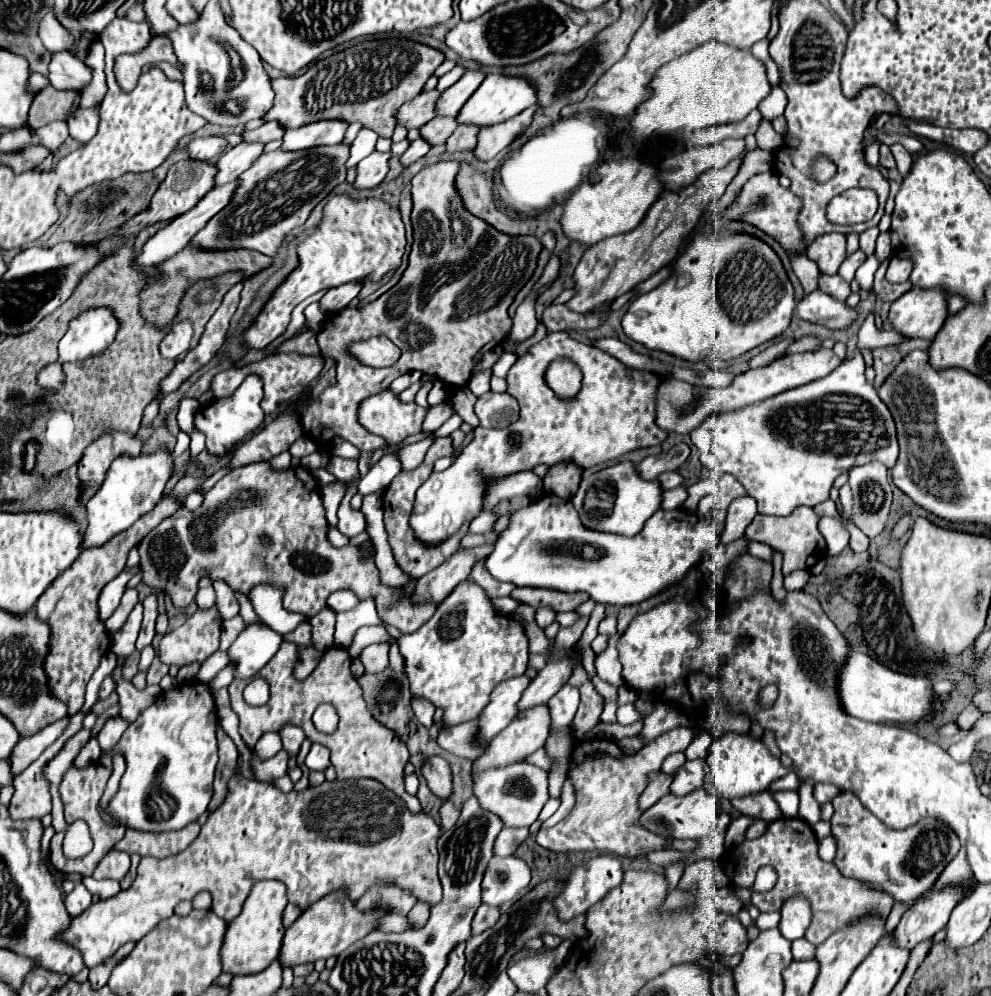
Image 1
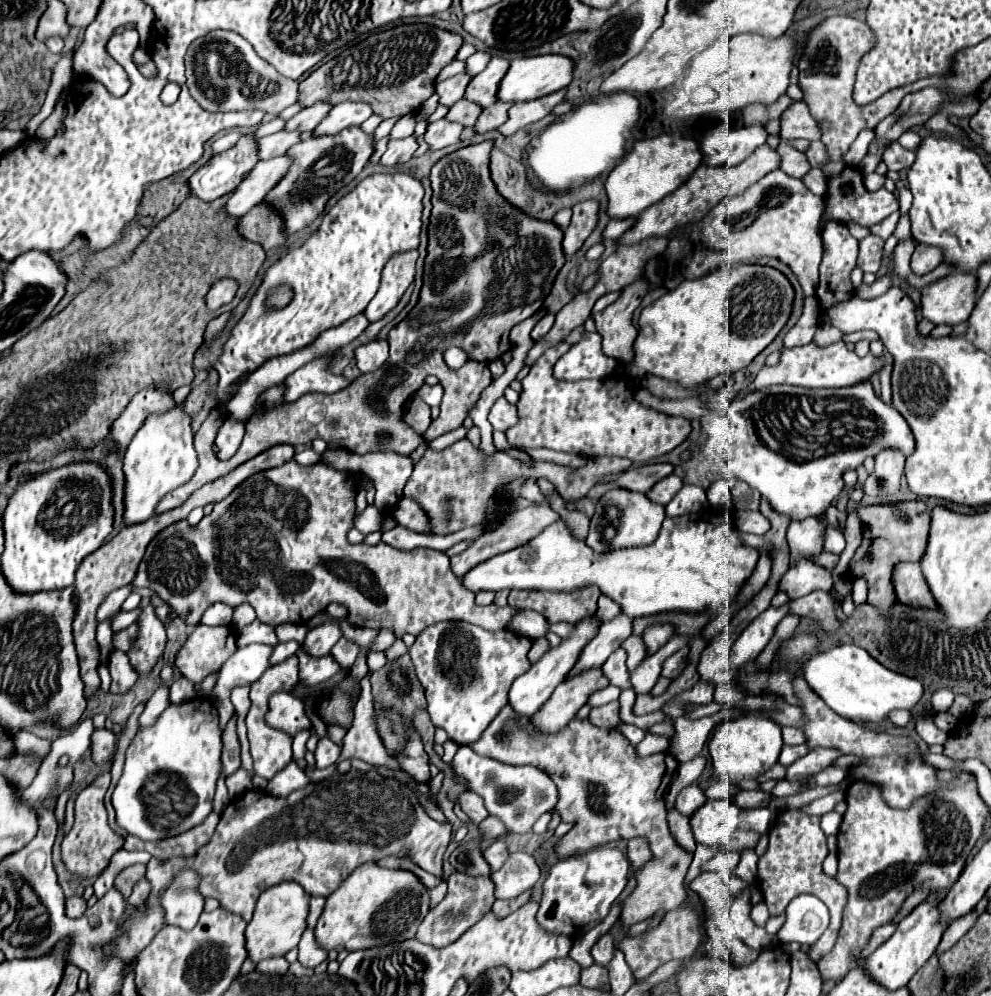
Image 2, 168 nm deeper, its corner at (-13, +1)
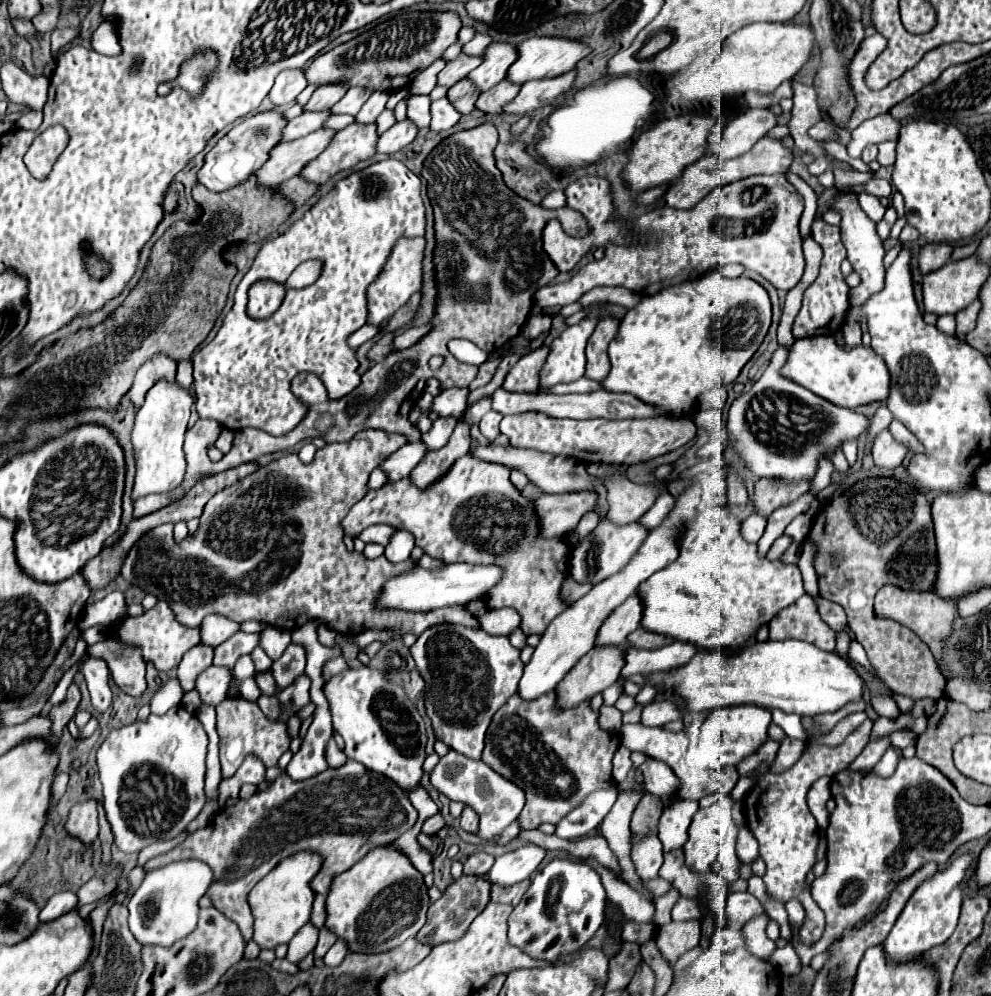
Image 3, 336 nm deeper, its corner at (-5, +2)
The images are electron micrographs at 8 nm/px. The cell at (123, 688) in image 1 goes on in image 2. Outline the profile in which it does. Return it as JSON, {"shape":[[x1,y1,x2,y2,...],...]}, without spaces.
{"shape":[[112,650,110,658,108,658,108,670,112,676,112,682,110,682,112,694,128,692,132,688,132,684,138,680,138,676,134,674,134,668,130,666,130,660,126,658,126,654,122,650]]}

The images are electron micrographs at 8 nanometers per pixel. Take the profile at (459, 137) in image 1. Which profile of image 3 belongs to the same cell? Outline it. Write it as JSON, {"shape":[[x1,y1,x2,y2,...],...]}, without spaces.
{"shape":[[500,81,494,89,482,93,476,101,476,109,480,109,482,113,486,115,500,115,502,113,502,107,506,103,510,103,510,99,518,93,518,85,510,83,510,81]]}

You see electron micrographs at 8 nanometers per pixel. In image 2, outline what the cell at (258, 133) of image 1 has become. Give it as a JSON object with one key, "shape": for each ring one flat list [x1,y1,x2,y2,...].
{"shape":[[316,102,312,106,304,108,302,112,298,112,294,118,290,118,288,124,286,124,286,128,288,130,310,132,310,130,314,130,328,116,330,110,332,110,332,104,330,102]]}

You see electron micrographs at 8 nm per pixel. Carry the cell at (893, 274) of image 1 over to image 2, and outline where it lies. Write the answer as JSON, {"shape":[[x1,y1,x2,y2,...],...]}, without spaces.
{"shape":[[918,244,912,254,912,272,918,276,924,276,924,274,932,272,938,264,942,264,942,260,944,260,942,250,938,250,936,246]]}

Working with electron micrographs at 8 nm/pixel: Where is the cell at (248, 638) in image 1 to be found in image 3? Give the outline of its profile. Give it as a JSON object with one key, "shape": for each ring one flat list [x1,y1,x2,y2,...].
{"shape":[[210,665,208,669,204,669,196,679,196,689,200,693,202,703,214,707,220,705,230,689,230,679,232,679,232,671,226,667]]}

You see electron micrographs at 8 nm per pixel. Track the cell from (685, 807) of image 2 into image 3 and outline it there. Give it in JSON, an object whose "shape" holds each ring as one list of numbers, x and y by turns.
{"shape":[[674,801,664,807,664,813,658,823,658,839,664,845,664,851,672,851,676,847,682,847,688,841,688,827,698,811,696,801]]}

